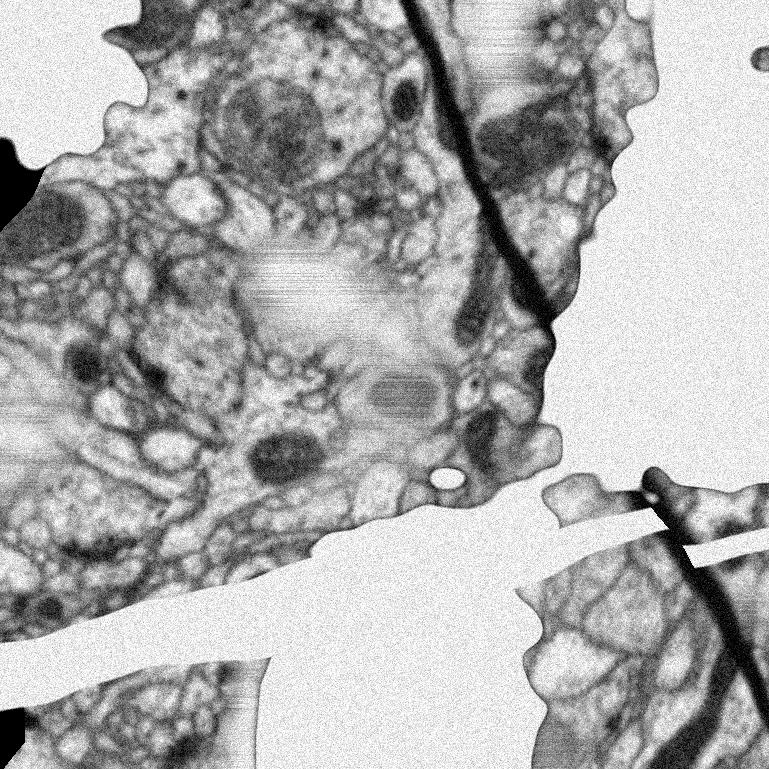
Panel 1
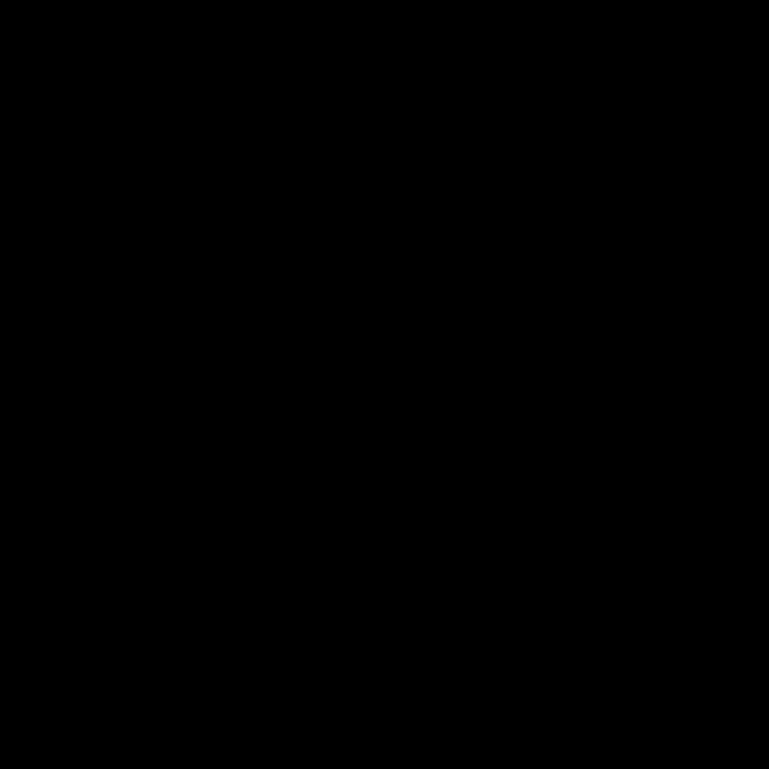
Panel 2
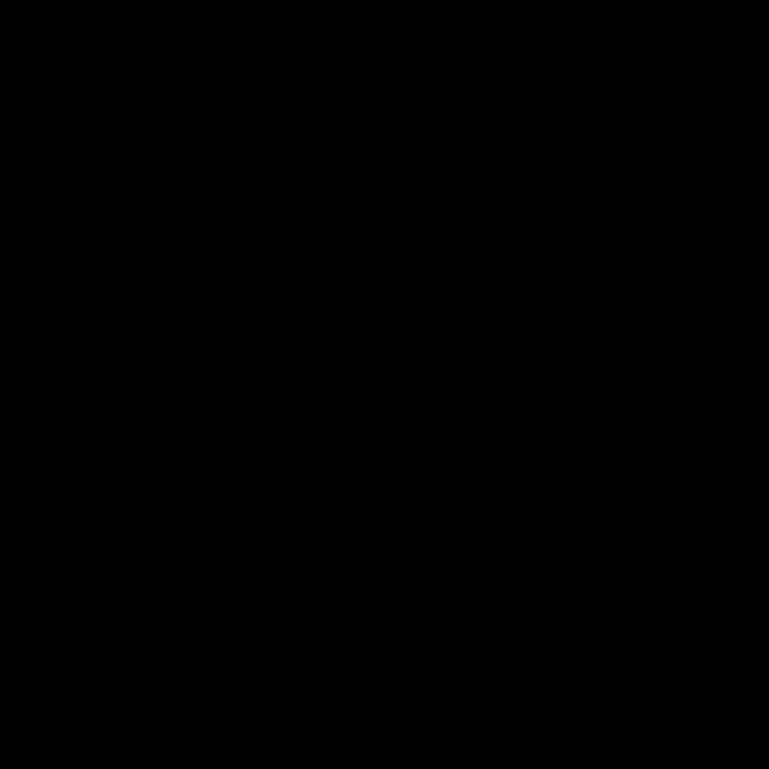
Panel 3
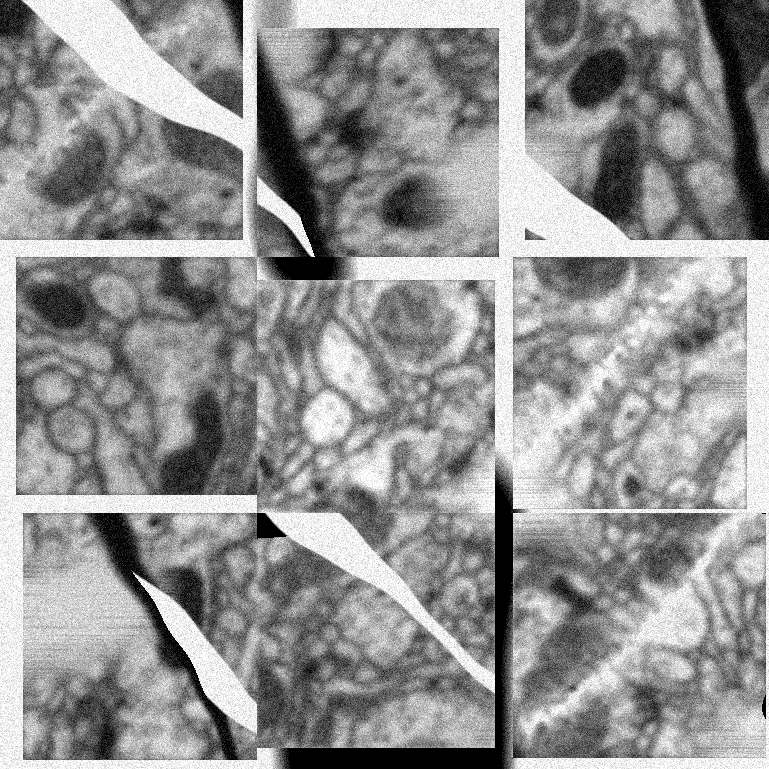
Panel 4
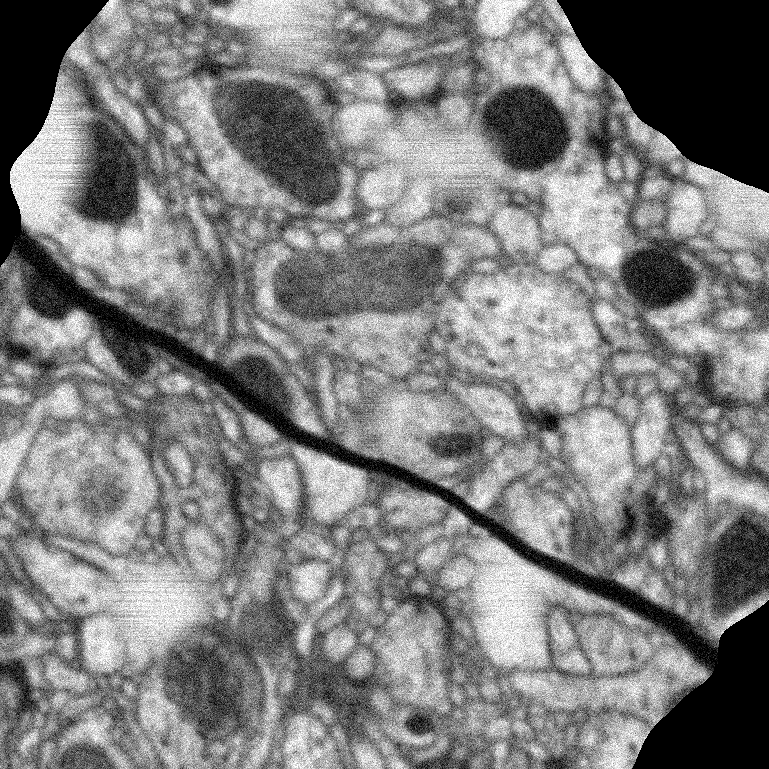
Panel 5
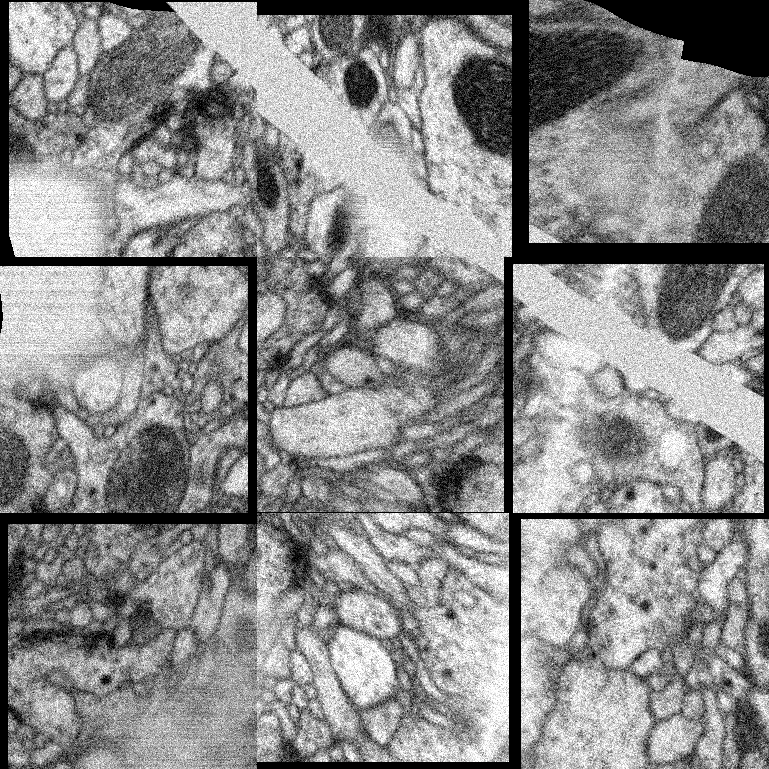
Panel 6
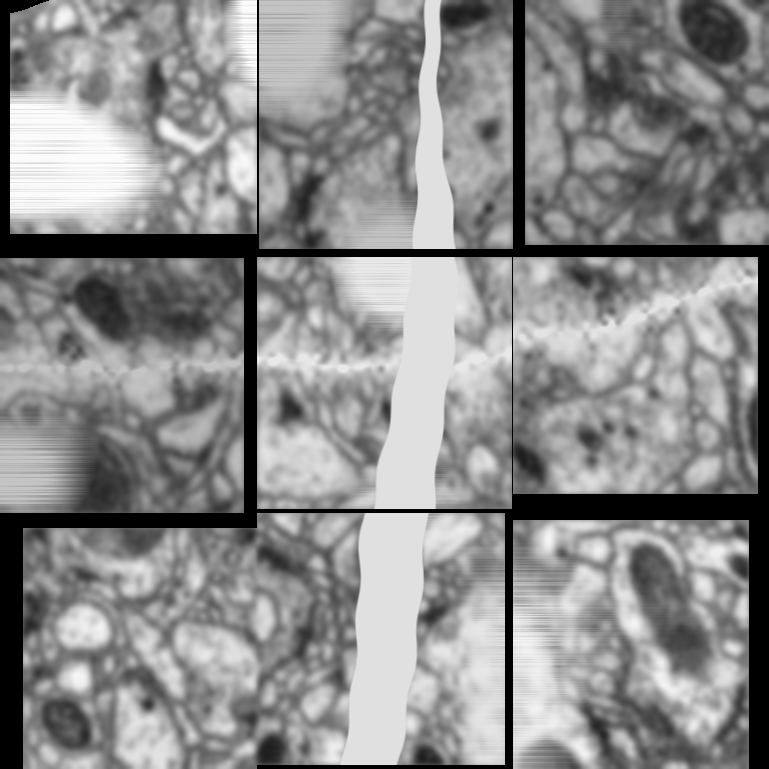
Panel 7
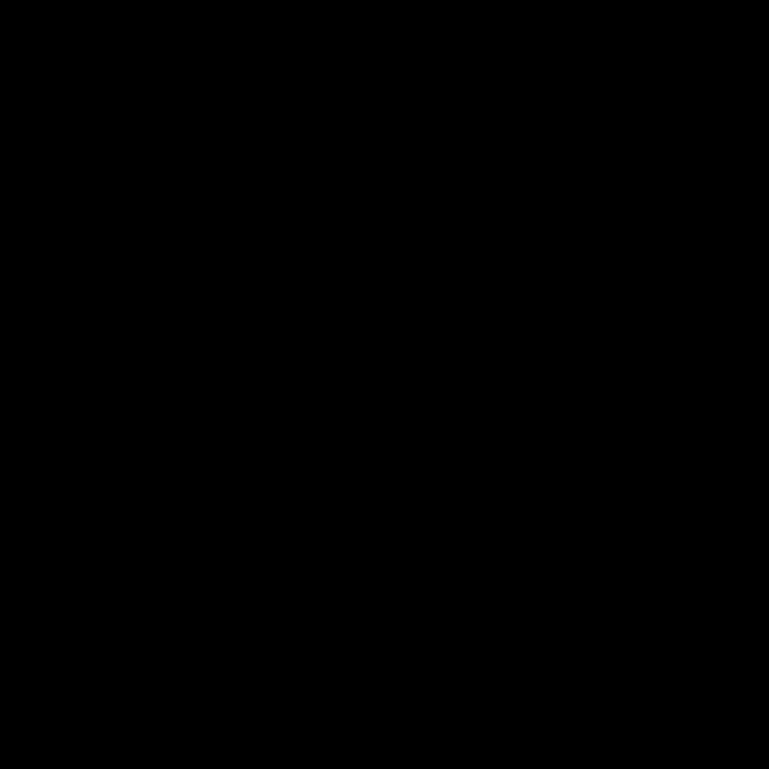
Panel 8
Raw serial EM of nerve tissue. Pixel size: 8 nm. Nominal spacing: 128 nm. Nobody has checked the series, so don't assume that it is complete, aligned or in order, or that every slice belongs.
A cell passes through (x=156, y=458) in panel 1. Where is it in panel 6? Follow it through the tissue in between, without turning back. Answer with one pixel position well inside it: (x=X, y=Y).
(x=19, y=681)

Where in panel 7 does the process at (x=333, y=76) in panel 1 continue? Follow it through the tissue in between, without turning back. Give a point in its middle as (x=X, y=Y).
(x=228, y=666)

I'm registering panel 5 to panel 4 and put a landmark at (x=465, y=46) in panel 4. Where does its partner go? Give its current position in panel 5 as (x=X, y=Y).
(x=411, y=14)

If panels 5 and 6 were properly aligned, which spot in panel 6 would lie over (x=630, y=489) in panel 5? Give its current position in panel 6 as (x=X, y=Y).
(x=598, y=761)

